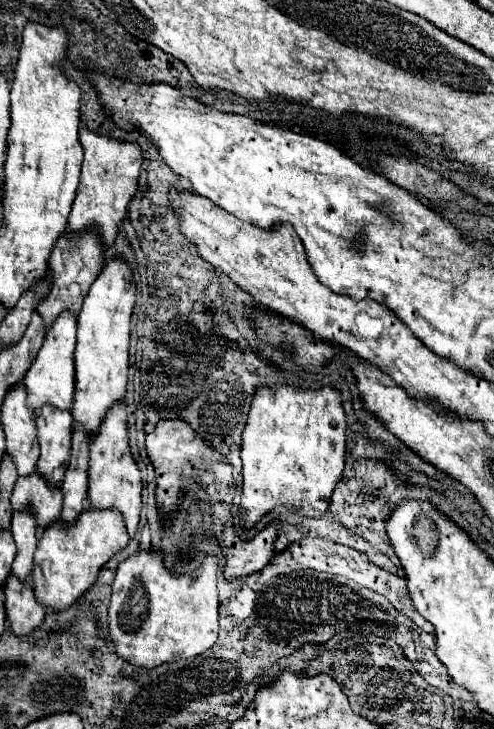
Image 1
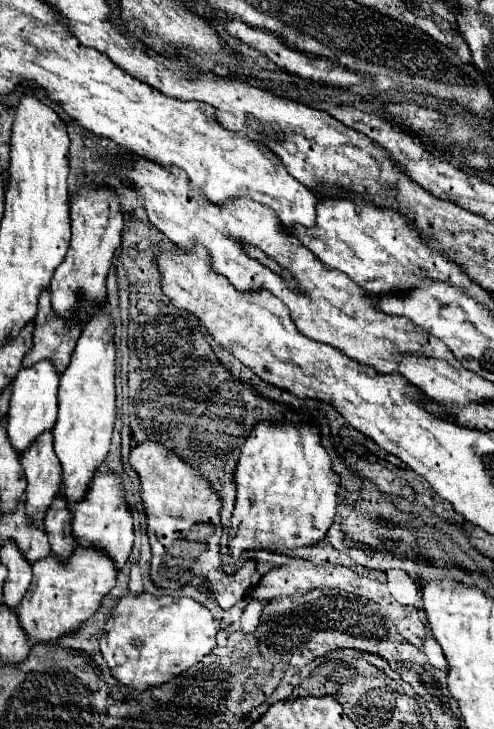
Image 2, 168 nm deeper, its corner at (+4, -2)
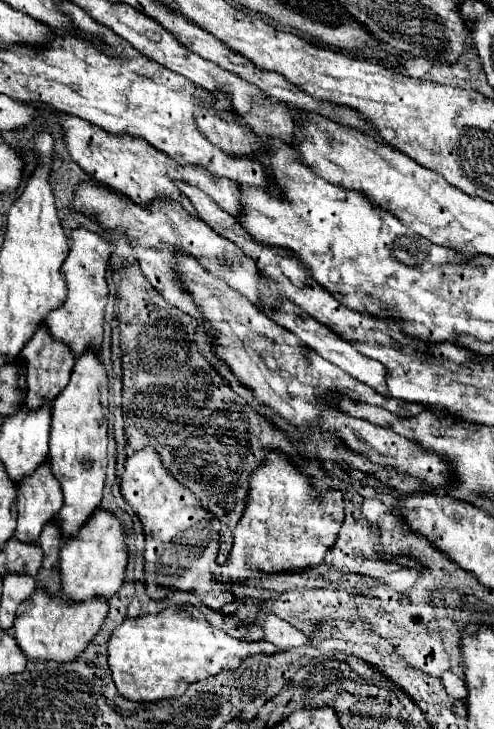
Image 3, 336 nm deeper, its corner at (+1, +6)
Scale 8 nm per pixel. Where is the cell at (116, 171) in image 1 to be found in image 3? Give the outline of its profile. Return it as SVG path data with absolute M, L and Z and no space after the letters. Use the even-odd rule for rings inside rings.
M84 226L72 230L70 238L70 254L64 260L60 272L66 280L68 296L66 302L54 308L48 318L46 326L54 338L60 338L62 342L68 342L72 346L72 352L80 356L84 350L100 350L102 344L102 332L104 332L104 308L108 302L108 284L106 284L106 270L110 254L114 252L114 242L108 238L98 236L96 232L86 230Z

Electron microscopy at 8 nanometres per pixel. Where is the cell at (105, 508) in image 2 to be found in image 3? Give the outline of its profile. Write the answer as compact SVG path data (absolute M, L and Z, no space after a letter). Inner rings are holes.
M96 508L96 512L80 526L76 536L66 538L60 552L62 596L66 600L88 600L92 596L112 598L124 584L128 564L128 532L124 522L110 510Z

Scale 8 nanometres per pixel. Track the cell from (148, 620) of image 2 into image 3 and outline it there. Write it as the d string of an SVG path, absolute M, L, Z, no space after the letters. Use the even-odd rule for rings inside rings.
M194 604L176 608L170 614L144 614L138 618L124 618L124 622L108 638L108 666L112 670L114 684L118 692L128 700L156 702L158 698L176 698L184 694L190 682L204 680L208 674L220 672L220 668L236 668L244 656L254 652L278 652L270 642L242 642L228 636L224 630L214 628L202 610Z

